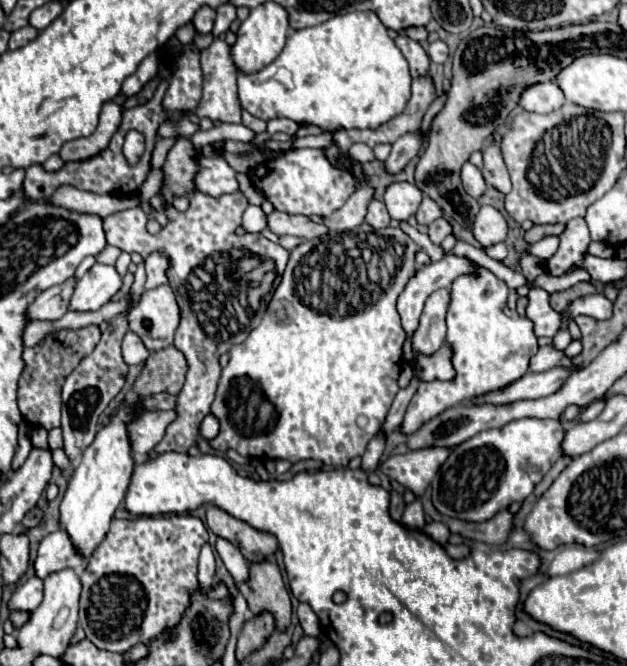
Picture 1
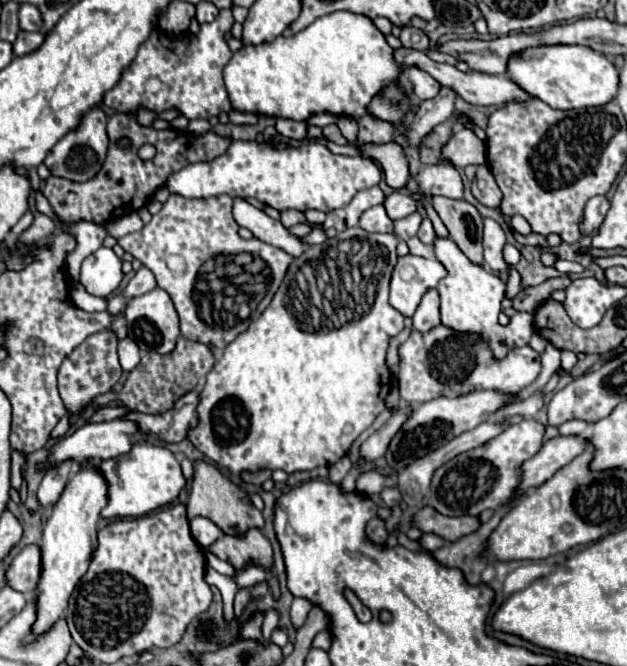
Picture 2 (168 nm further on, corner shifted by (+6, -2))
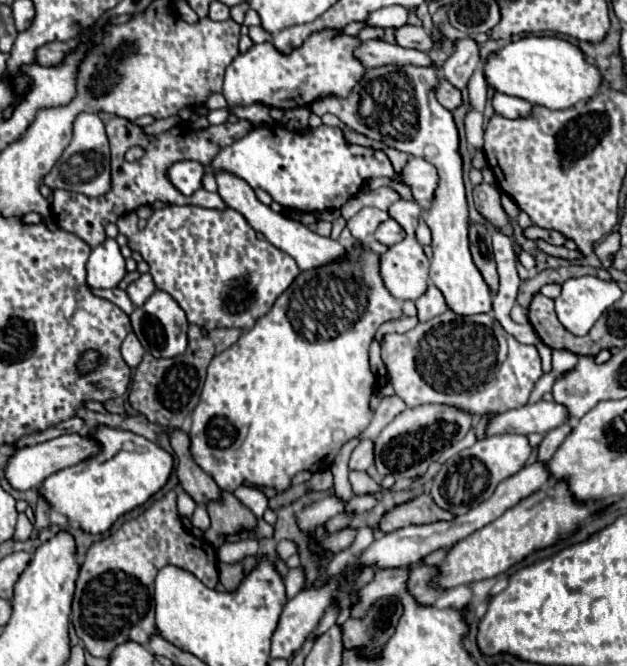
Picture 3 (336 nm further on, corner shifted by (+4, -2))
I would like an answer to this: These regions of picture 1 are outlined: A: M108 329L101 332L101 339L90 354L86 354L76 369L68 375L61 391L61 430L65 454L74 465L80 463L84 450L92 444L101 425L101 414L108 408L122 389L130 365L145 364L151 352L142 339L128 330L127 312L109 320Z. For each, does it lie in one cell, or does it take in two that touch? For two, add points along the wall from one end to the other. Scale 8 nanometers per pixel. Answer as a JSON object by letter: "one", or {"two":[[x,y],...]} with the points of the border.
{"A":{"two":[[128,331],[123,335],[120,342],[121,356],[128,365]]}}

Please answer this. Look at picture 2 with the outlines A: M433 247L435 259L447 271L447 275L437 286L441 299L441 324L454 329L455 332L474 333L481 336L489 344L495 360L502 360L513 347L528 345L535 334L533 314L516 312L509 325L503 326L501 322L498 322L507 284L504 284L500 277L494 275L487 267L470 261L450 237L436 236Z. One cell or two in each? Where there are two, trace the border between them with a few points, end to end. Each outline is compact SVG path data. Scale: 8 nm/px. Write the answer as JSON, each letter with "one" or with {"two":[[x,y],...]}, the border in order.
{"A":"one"}

